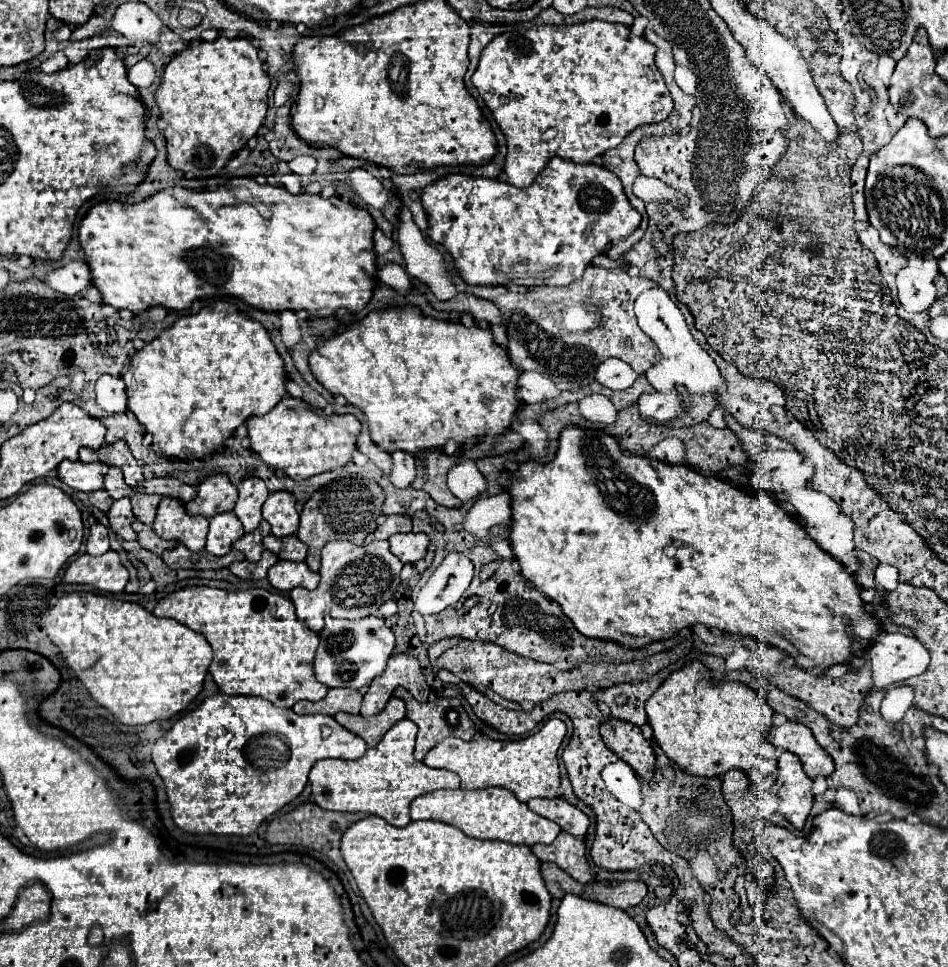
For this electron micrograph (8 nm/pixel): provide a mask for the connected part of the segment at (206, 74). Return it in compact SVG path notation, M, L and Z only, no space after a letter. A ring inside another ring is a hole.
M217 37L215 41L191 43L187 49L177 53L163 71L161 83L155 91L155 101L161 111L161 119L169 123L163 131L167 141L167 161L173 169L189 171L195 177L215 177L225 163L247 145L257 129L263 125L267 111L269 77L263 71L263 63L257 57L257 49L245 37Z

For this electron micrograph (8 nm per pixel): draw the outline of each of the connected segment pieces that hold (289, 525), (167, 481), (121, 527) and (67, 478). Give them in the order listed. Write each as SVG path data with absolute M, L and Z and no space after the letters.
M275 491L263 503L263 519L271 525L271 533L277 537L295 535L299 527L299 511L289 491Z
M153 477L149 481L143 481L141 489L143 493L157 493L161 497L177 497L181 501L193 499L193 495L197 493L195 485L185 485L183 481L175 477Z
M125 497L125 499L117 499L113 501L111 509L107 511L107 517L109 517L109 523L111 523L111 529L123 537L125 541L133 541L135 539L135 531L131 529L131 523L135 519L133 511L131 511L131 501Z
M65 459L57 467L57 475L63 483L67 483L71 489L77 491L97 491L103 489L103 477L107 475L109 465L105 463L81 463L81 461L69 461Z

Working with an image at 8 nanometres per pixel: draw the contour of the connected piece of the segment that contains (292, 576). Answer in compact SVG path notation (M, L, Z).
M279 561L269 569L269 581L279 591L291 591L295 587L315 589L321 575L311 571L305 561Z

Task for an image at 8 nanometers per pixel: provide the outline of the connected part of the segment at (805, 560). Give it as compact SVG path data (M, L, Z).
M579 425L563 427L555 459L549 463L537 463L537 461L519 463L519 469L511 473L511 483L507 491L511 495L511 511L513 511L509 525L509 545L513 549L515 559L521 565L521 575L527 581L531 581L537 589L541 589L549 599L557 601L563 613L573 621L575 629L585 637L609 639L635 649L657 639L667 639L683 627L701 623L709 629L717 627L725 633L753 635L765 645L773 645L787 651L799 667L809 665L817 667L819 671L825 671L835 663L849 661L849 657L853 655L851 653L853 641L859 641L867 647L871 645L873 635L877 635L879 631L877 621L863 609L859 587L853 575L847 573L845 567L837 563L837 559L825 555L825 551L821 551L821 547L817 547L813 539L809 539L807 531L791 515L787 515L775 501L771 501L765 495L749 495L721 477L701 475L699 471L687 465L669 465L663 461L631 453L627 455L623 453L619 439L605 431L601 431L599 435L599 429L583 429Z

